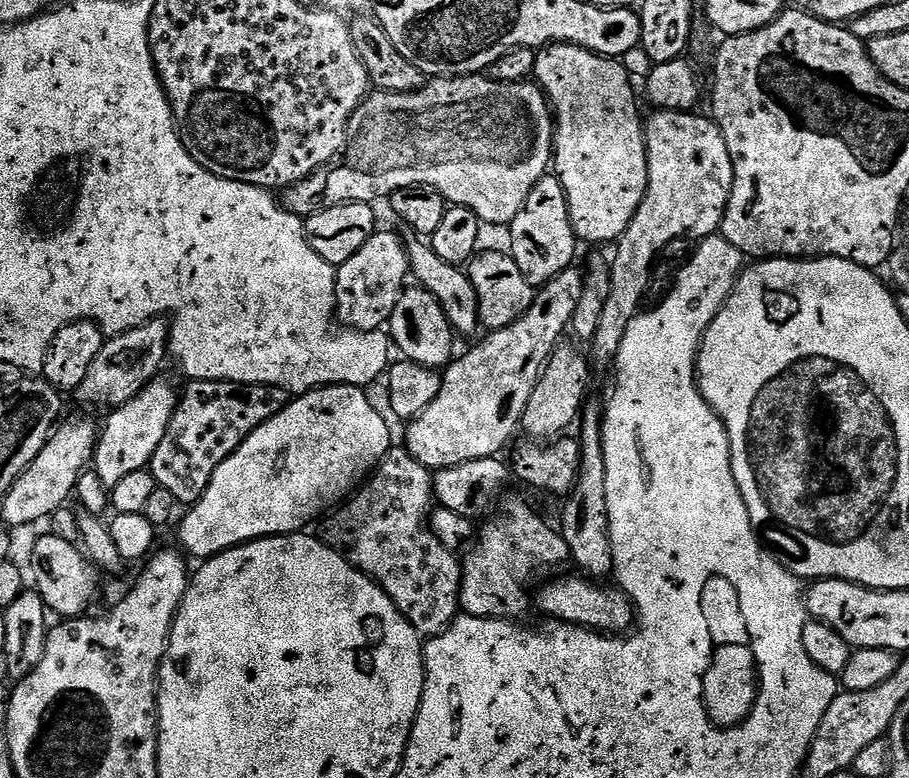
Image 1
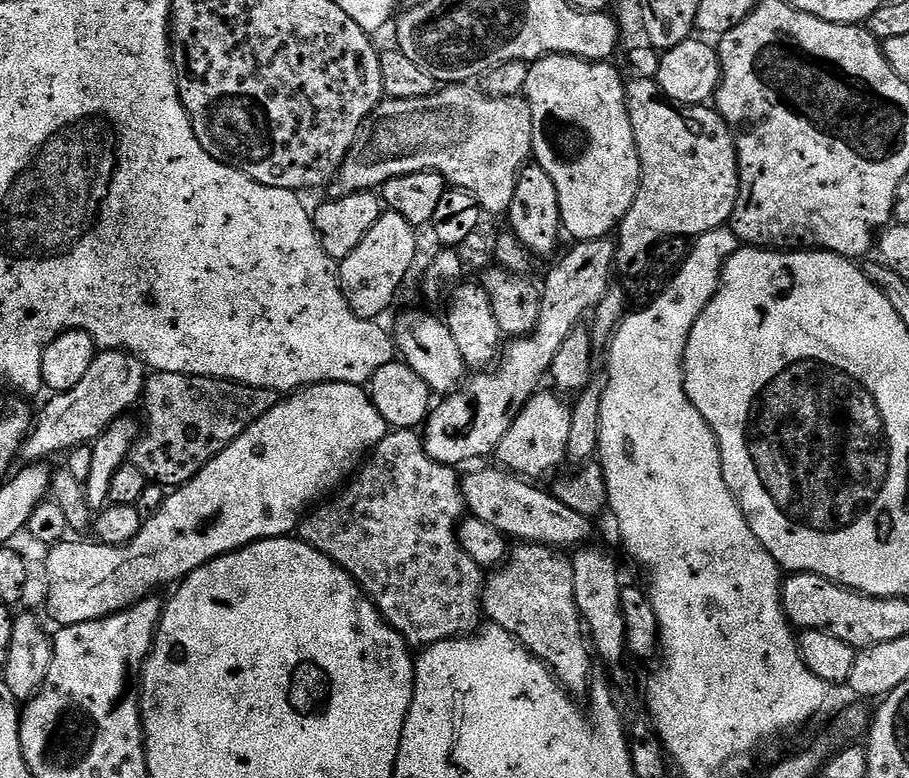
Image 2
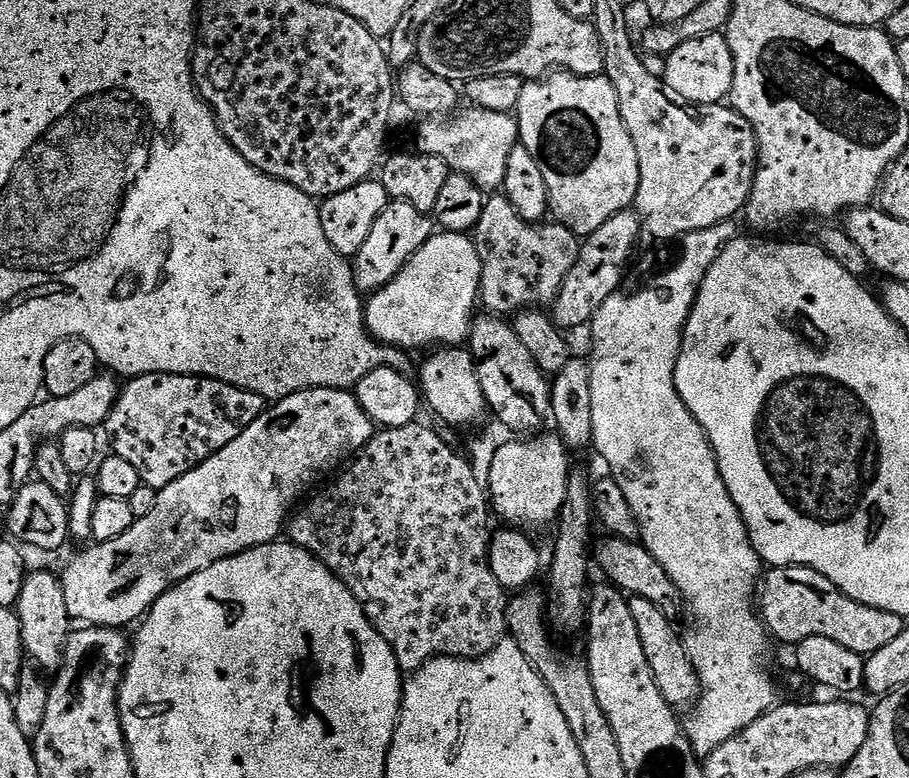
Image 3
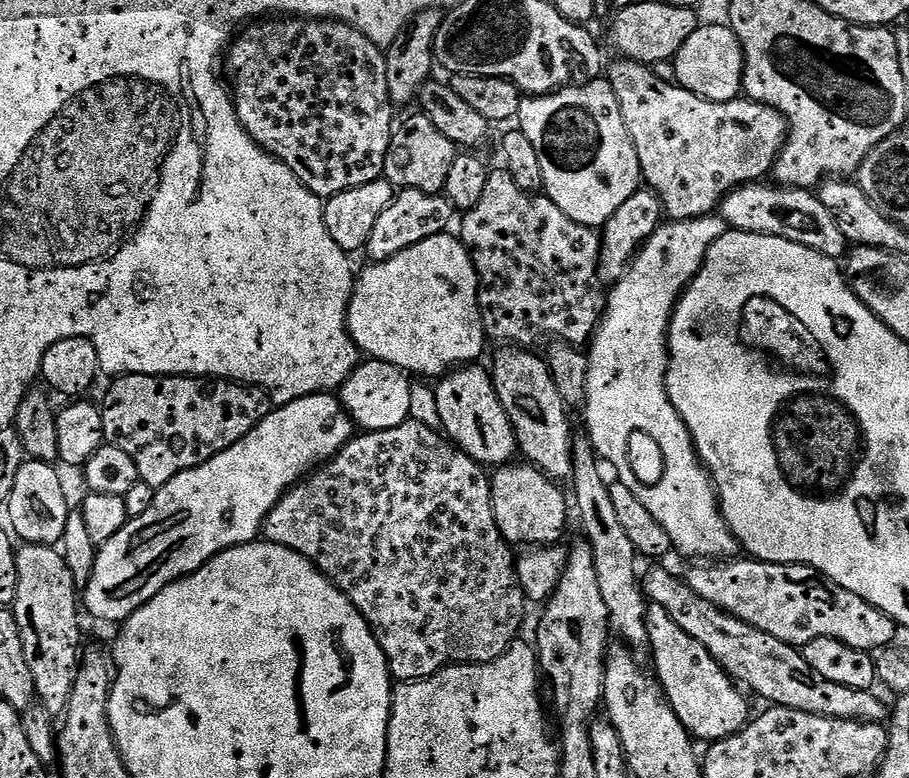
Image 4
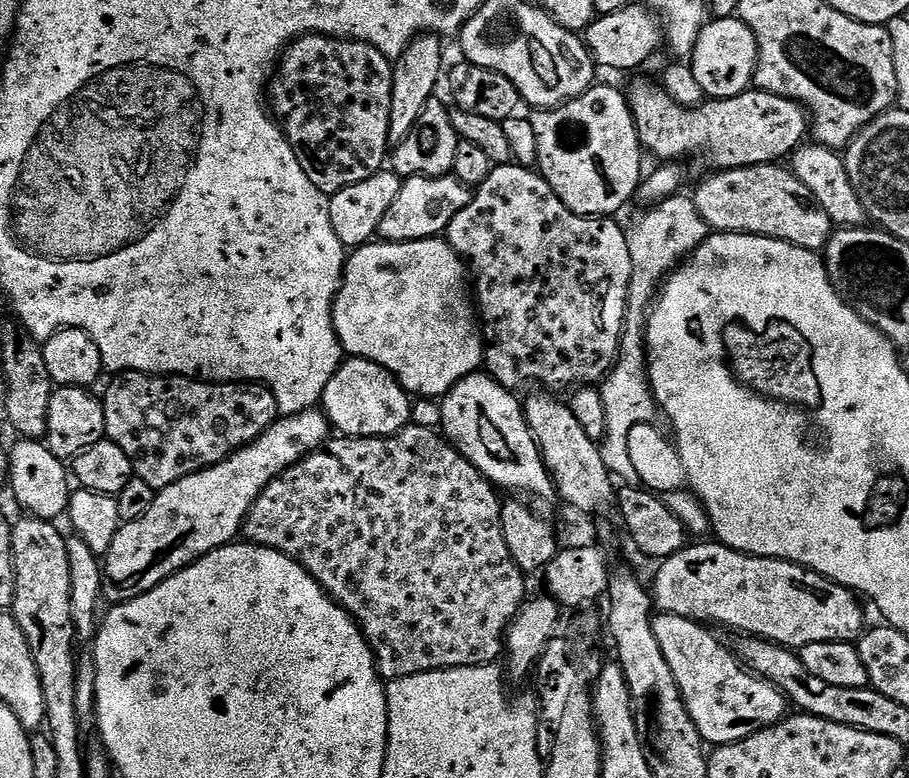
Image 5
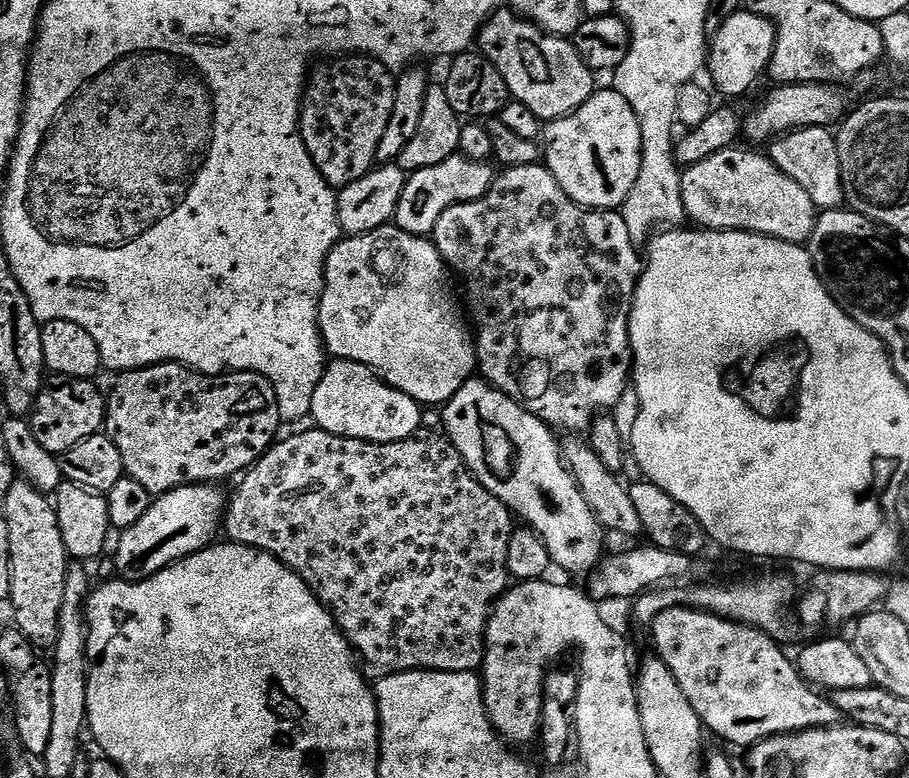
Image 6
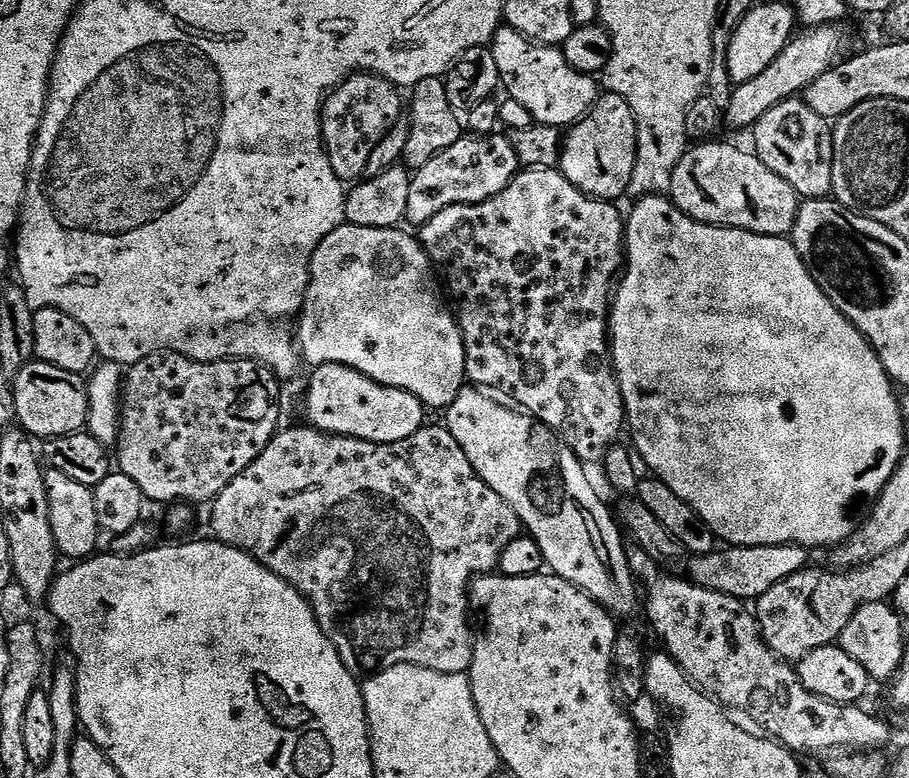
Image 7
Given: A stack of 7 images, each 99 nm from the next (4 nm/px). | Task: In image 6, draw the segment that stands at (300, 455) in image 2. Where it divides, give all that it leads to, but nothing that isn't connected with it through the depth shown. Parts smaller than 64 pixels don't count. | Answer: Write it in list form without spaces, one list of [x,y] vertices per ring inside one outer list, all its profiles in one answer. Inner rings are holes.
[[[189,486],[187,488],[175,488],[173,492],[167,492],[165,496],[153,499],[145,514],[134,527],[127,529],[120,540],[120,553],[116,560],[129,572],[132,578],[147,578],[156,575],[164,568],[177,564],[180,560],[200,552],[209,547],[217,539],[216,531],[221,531],[222,517],[226,512],[226,496],[219,492],[216,486]]]

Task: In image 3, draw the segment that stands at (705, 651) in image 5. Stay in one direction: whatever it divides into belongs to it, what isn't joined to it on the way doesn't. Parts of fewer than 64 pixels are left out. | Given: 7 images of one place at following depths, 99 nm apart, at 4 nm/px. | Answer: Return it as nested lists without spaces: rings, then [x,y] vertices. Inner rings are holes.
[[[631,597],[628,605],[638,626],[638,638],[642,638],[642,651],[646,654],[646,662],[650,662],[650,670],[654,670],[654,682],[658,682],[658,690],[662,690],[662,698],[666,698],[666,702],[677,710],[695,705],[701,694],[700,679],[687,650],[684,649],[681,633],[676,633],[677,625],[668,620],[666,614],[662,614],[662,610],[654,606],[654,602],[646,602],[646,598]]]

